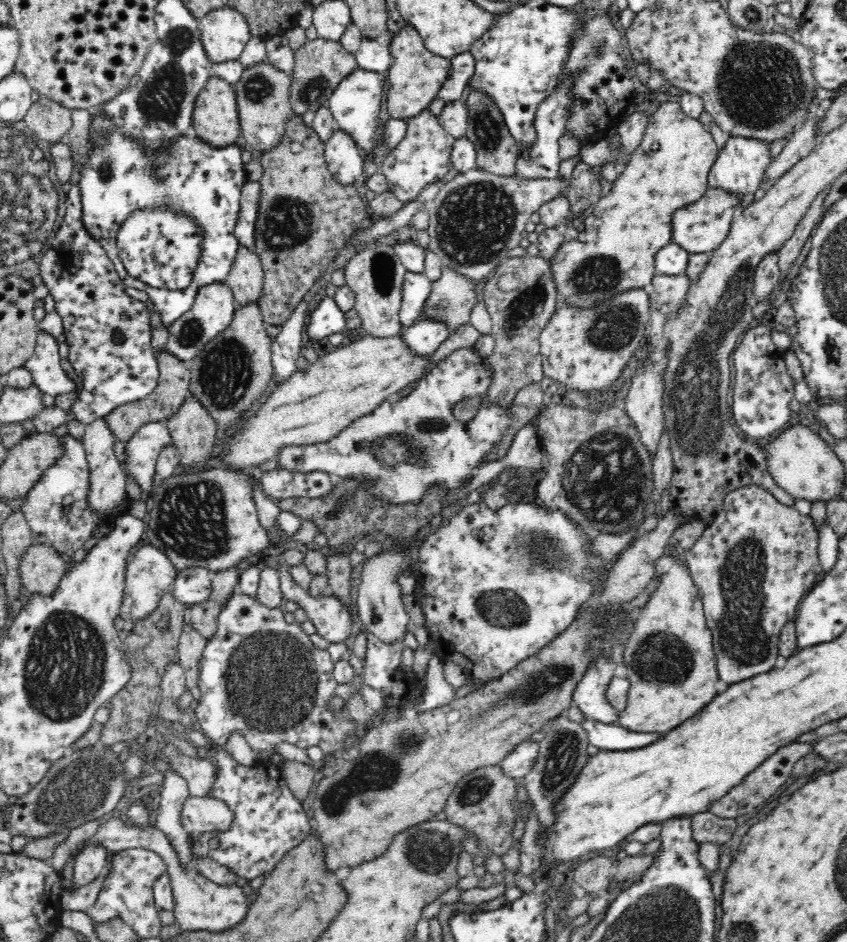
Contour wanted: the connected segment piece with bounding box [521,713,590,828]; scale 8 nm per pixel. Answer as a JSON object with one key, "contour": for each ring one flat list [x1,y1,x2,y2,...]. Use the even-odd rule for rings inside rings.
{"contour":[[565,713,546,722,541,732,544,738,538,742,538,756,533,760,530,772,521,781,524,782,527,793,533,800,541,826,548,828,554,824,554,814,550,811,554,800,558,799,565,788,574,784,574,778,590,756,586,752,588,739,584,731,578,723,568,719]]}

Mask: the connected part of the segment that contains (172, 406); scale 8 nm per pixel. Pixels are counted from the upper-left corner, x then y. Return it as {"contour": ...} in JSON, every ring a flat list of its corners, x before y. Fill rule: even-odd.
{"contour":[[155,350,154,357,158,363,159,382,155,390,143,400,128,402,118,406,106,417,108,429,113,433,116,441,127,442,143,425,150,422,167,422,174,414,178,413,180,406,185,401,190,389,190,369,186,368,184,361,166,350]]}

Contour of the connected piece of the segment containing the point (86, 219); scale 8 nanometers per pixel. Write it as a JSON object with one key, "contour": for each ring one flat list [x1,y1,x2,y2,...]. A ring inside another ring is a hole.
{"contour":[[90,124,90,128,88,128,88,148,86,148,86,160,80,160,80,162,78,162,78,164,74,164,74,166,78,165,78,170,79,170,79,176,78,178,76,178,76,182,75,184,78,185,78,191,80,191,80,203,82,203,82,223,84,223,84,230,87,234,87,236,90,236,90,239,94,239,94,241,96,241,96,243,98,243,98,245,100,245,100,249,104,249,104,251,106,251,106,255,108,255,108,259,110,259,110,261,112,261,112,264,114,265,114,268,116,269,116,272,118,273,118,277,120,277,120,279,122,279,122,283,124,283,124,286,130,286,132,288,136,288,136,290,142,290,142,292,146,292,146,294,148,295,148,298,154,303,155,306,155,310,157,310,158,312,160,312,160,316,161,316,161,324,163,324,164,326,168,326,169,324,172,324,172,322,174,322,174,320,176,320,176,318,180,318,180,316,182,316,182,314,184,314,184,312,188,312,188,310,190,310,193,302,194,302,194,296,196,296,196,292,198,292,198,288,200,288,200,286,206,286,206,284,212,284,212,282,222,282,224,283,226,280,226,274,228,274,228,272,230,272,230,268,232,268,232,264,234,264,234,258,236,258,236,252,238,250,238,246,240,246,240,243,238,242,238,239,236,238,236,235,234,235,234,226,236,226,236,218,238,218,238,212,240,212,240,192,242,190,242,186,243,184,246,182,246,176,245,176,245,172,243,169,243,162,242,162,242,154,240,153,241,150,241,146,240,143,234,144,232,146,225,146,225,147,213,147,210,146,207,142,204,142,202,140,200,140,198,137,194,136,194,137,190,137,190,136,176,136,176,138,174,138,174,140,170,140,170,142,166,142,166,144,164,144,164,146,156,146,156,148,145,148,145,146,143,146,143,144,141,144,141,139,137,138,137,136,129,136,129,134,125,134,125,132,122,132,121,130,117,130,117,126,110,126,110,130,108,130,108,132,102,132,102,134,100,134,100,136,95,136,95,134,93,134,93,130,91,130,91,124],[140,209,164,209,168,210,168,211,172,211,172,213,174,213,174,215,184,215,184,217,188,217,188,219,192,219,192,221,198,223,198,225,200,225,200,227,202,227,202,234,200,234,200,237,202,237,202,240,200,240,200,256,198,256,198,262,196,262,196,268,194,268,194,274,192,274,192,280,190,280,190,284,188,284,188,286,186,286,186,288,182,289,182,290,168,290,168,289,157,289,157,288,152,288,142,282,140,282,138,279,134,279,132,277,130,277,130,275,128,275,128,273,126,272,126,269,124,269,124,265,122,264,122,261,120,260,120,257,118,256,118,252,119,252,119,248,117,245,117,230,120,228,120,226,122,226,122,223,133,213,136,212,137,210]]}

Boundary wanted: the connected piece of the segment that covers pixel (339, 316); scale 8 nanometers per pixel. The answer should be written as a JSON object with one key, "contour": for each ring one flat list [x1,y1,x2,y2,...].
{"contour":[[323,298,308,315,305,332,312,341,320,341,330,334,346,330,344,313,338,309,333,298]]}

